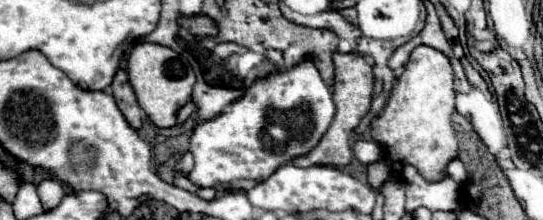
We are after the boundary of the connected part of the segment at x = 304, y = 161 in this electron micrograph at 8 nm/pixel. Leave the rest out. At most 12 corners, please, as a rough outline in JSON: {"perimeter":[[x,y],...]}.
{"perimeter":[[333,53],[335,117],[293,165],[349,165],[349,133],[371,109],[373,69]]}

